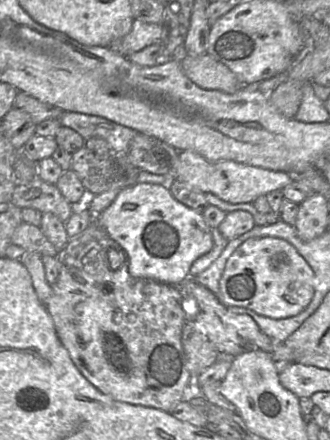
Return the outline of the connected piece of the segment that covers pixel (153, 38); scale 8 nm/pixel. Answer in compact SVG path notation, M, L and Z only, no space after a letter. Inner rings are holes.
M134 19L131 31L124 37L114 41L109 47L119 54L128 57L145 47L163 43L167 38L167 30L163 23L147 23Z

